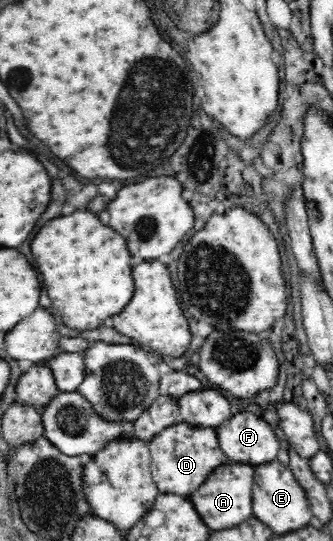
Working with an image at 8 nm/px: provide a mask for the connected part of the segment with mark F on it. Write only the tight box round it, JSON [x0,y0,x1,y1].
[218,414,279,465]

